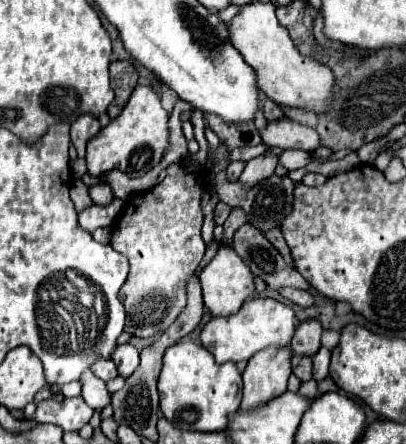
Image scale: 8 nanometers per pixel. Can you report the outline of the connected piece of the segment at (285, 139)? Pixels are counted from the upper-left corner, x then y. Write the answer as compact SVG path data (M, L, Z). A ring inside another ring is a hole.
M282 118L278 122L270 122L262 132L262 142L270 148L298 148L298 150L306 150L306 152L314 152L318 150L320 144L320 136L304 126L298 124L290 118Z

